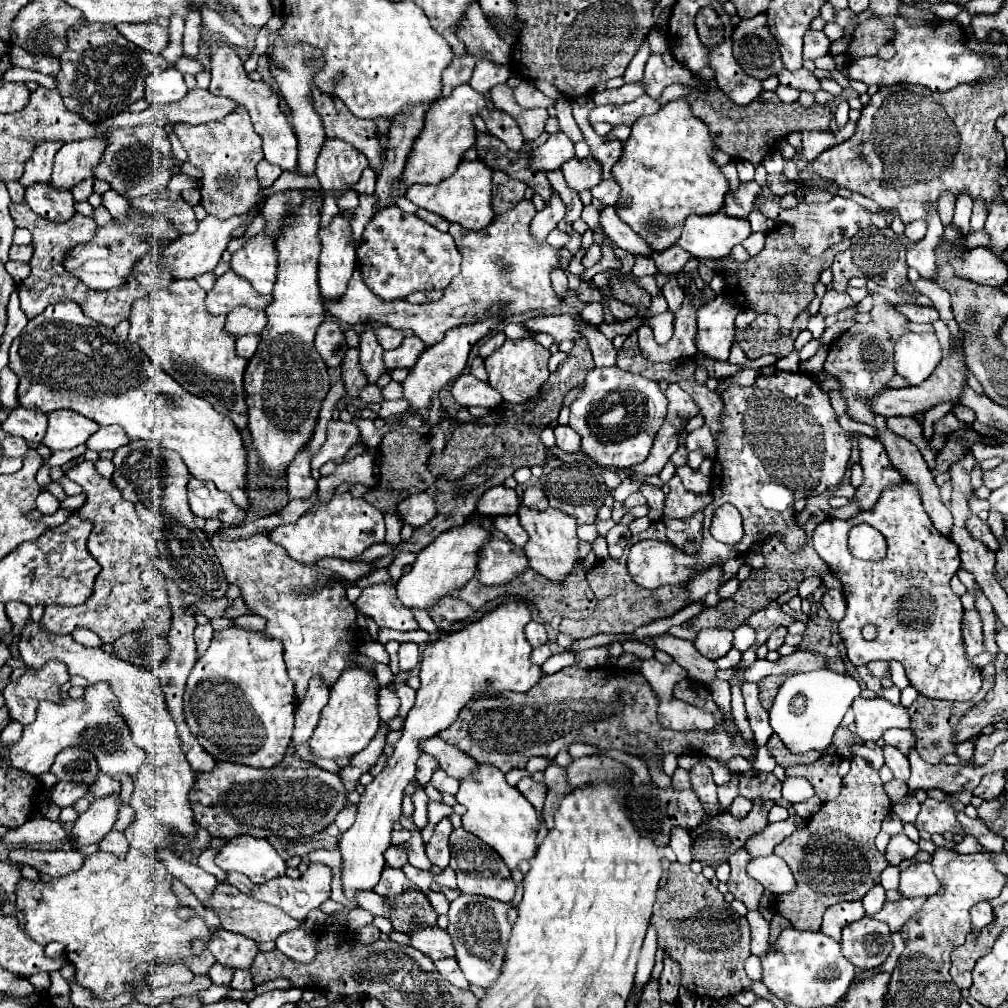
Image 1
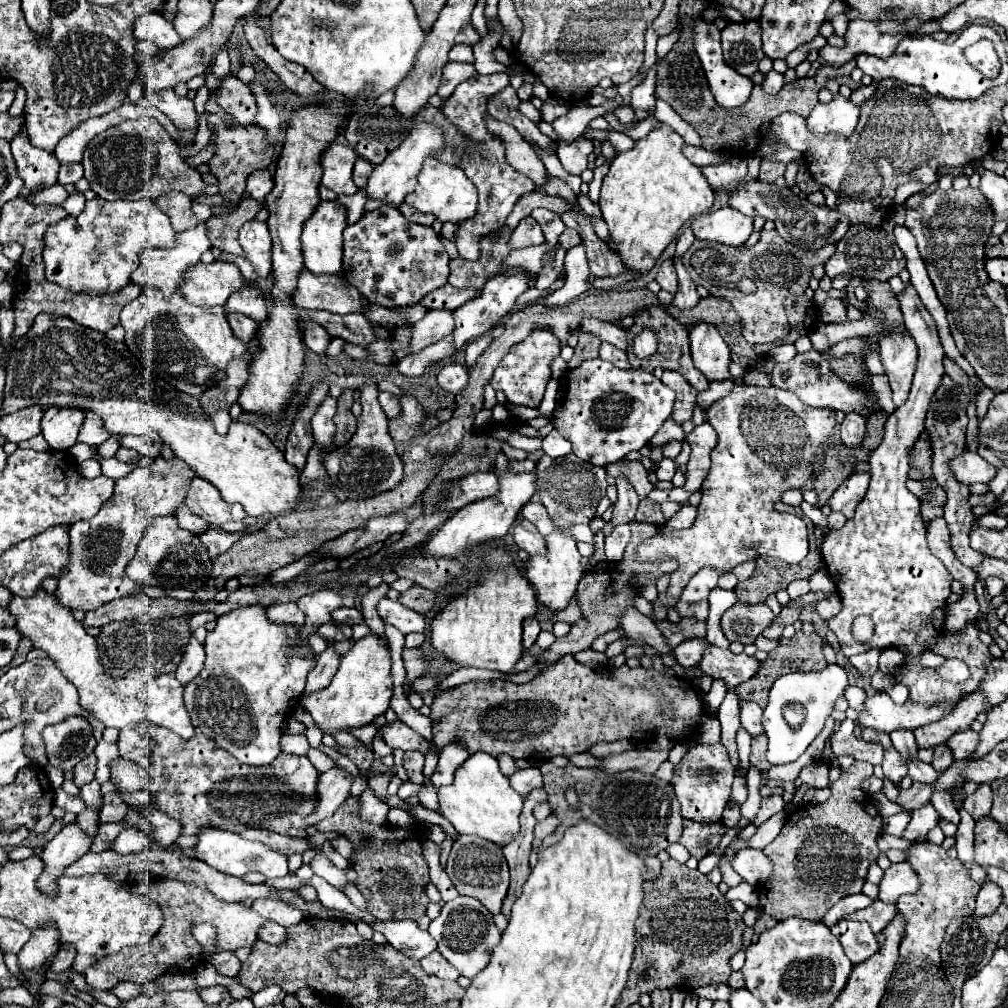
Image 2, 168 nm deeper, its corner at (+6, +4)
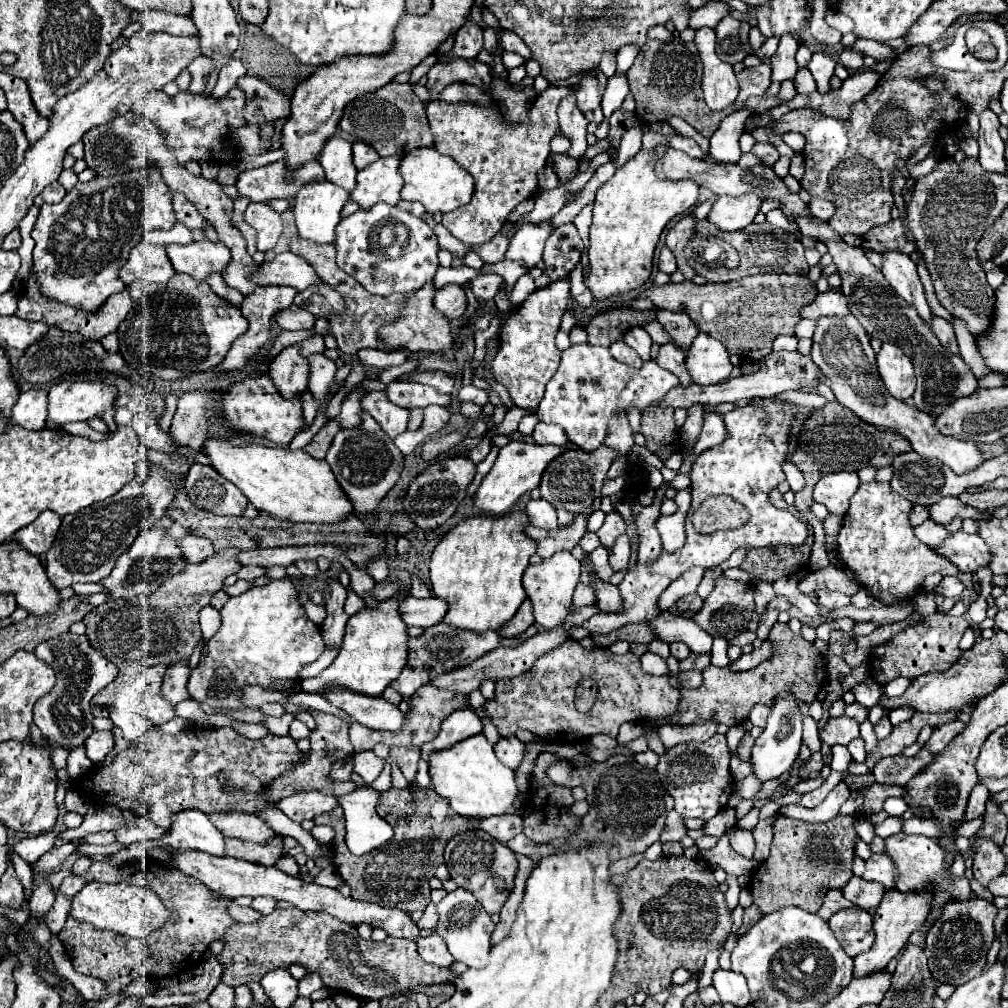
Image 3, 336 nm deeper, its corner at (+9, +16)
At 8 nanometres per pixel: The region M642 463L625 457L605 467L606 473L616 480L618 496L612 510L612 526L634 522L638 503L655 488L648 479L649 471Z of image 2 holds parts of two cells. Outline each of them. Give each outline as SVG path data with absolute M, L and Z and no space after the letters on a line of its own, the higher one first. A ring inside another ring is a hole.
M625 457L613 464L606 465L605 471L615 479L620 476L623 476L623 479L628 479L636 494L640 499L644 499L655 487L650 483L649 471L642 463L640 460L628 460Z
M623 476L615 479L618 501L612 510L612 526L618 526L620 524L628 524L634 522L638 503L640 497L631 487L628 479L623 479Z

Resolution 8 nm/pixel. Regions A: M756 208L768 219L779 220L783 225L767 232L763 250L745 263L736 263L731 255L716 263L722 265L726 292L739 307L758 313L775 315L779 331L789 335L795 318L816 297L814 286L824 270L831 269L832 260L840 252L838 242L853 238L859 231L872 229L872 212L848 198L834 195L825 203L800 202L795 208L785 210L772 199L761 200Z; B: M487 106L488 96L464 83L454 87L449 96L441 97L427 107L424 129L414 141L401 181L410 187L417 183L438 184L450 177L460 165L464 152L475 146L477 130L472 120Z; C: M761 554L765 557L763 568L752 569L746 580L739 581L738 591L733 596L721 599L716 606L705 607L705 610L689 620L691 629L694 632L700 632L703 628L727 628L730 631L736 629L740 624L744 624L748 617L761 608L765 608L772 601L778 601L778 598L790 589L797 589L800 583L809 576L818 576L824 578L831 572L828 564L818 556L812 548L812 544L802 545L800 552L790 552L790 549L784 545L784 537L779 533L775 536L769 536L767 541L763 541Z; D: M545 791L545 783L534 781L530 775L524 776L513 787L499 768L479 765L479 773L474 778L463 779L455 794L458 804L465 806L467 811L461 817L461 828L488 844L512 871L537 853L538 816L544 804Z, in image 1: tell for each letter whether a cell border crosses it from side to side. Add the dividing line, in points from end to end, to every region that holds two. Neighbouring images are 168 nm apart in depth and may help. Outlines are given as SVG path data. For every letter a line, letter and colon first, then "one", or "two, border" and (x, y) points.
A: two, border (783, 224), (791, 226), (794, 239), (812, 255), (817, 255), (833, 243), (836, 244)
B: one
C: one
D: two, border (514, 787), (533, 805), (538, 813)

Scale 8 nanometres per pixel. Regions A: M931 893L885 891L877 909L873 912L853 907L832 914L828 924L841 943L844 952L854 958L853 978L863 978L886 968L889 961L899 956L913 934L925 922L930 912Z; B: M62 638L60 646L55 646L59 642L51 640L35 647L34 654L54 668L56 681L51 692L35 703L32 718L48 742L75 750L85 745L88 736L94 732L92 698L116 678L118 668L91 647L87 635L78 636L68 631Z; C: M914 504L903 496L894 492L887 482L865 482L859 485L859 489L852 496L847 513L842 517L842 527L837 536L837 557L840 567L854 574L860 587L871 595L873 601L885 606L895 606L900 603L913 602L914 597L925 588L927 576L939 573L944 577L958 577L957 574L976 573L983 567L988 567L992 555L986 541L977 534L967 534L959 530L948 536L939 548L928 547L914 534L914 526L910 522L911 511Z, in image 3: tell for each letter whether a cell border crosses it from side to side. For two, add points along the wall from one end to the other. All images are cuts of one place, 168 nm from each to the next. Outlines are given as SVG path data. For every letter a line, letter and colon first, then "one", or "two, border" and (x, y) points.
A: two, border (872, 912), (873, 942), (866, 951), (859, 953), (854, 959)
B: one
C: two, border (934, 550), (947, 558), (959, 571)

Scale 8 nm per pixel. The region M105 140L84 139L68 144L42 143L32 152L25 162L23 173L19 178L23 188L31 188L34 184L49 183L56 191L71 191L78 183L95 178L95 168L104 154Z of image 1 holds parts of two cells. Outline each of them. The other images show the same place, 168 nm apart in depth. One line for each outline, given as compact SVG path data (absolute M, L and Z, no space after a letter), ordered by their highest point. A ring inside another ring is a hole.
M84 139L64 144L53 158L50 187L71 191L78 183L95 178L95 168L104 154L105 140Z
M42 143L32 152L25 162L23 173L19 178L23 188L31 188L34 184L49 183L53 172L53 158L61 148L61 143Z

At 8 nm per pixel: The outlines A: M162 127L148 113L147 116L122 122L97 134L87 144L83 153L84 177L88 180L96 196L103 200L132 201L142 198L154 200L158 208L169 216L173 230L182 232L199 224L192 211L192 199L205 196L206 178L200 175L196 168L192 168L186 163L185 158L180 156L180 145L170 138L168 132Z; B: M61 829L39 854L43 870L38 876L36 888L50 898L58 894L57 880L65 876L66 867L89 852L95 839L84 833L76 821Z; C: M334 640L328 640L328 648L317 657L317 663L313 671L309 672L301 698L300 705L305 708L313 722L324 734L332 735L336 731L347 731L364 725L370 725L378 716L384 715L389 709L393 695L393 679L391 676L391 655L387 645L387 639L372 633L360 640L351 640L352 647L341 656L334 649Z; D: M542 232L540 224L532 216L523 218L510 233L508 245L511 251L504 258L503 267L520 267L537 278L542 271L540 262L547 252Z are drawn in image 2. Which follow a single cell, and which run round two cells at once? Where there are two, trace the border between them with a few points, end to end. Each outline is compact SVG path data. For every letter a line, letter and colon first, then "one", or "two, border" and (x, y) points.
A: two, border (191, 199), (182, 191), (168, 191), (154, 200)
B: one
C: two, border (341, 656), (339, 665), (329, 683), (321, 689), (304, 696)
D: two, border (544, 242), (527, 245), (511, 249)

